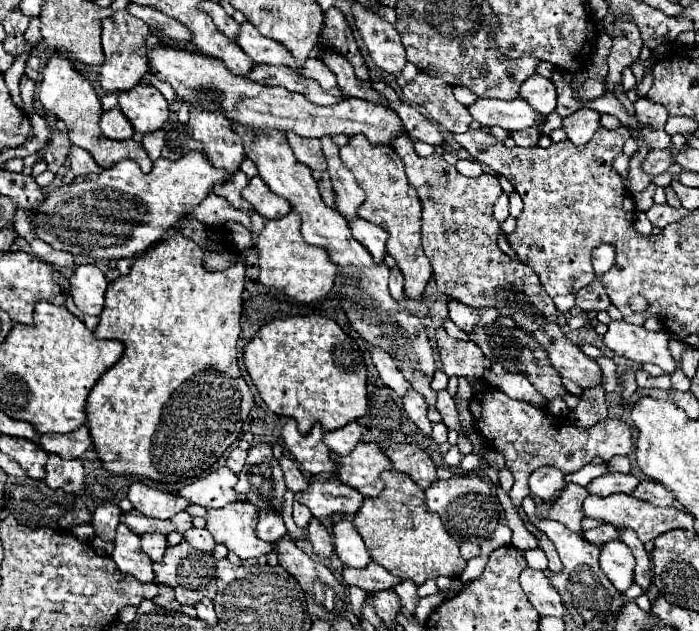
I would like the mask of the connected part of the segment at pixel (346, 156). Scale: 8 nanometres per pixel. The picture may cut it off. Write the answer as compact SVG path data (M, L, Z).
M357 134L349 138L349 144L341 148L341 160L367 194L365 204L359 208L359 216L389 232L387 252L395 258L401 274L405 276L405 294L411 300L419 298L431 278L431 264L421 246L421 202L415 188L407 182L401 158L393 148L369 146L369 140Z

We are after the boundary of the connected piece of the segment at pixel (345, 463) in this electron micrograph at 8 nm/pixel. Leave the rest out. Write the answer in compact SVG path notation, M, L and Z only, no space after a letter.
M359 442L347 456L333 454L333 460L339 462L337 476L343 484L373 498L383 490L379 474L391 470L389 458L375 442Z

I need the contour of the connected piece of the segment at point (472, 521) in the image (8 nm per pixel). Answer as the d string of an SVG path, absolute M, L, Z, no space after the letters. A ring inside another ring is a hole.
M453 476L449 480L433 482L433 486L425 490L425 504L439 514L445 530L457 542L481 544L495 532L501 516L501 506L497 500L495 486L479 476Z

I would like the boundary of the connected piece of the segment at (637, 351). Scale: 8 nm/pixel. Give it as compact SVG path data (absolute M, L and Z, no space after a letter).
M613 320L607 334L603 336L605 346L617 356L633 360L637 364L651 362L657 364L665 374L673 374L677 362L669 352L669 340L671 336L667 332L649 332L643 326L627 324L623 320Z

